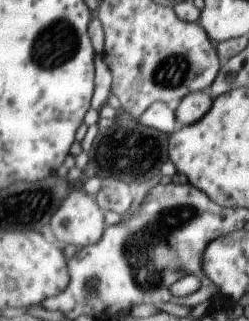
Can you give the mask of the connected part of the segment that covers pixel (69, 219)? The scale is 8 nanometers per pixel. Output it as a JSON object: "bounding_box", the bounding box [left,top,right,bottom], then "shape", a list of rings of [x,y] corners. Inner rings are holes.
{"bounding_box":[50,188,105,248],"shape":[[[73,188],[53,215],[50,226],[59,241],[82,248],[101,240],[105,215],[91,194]]]}

